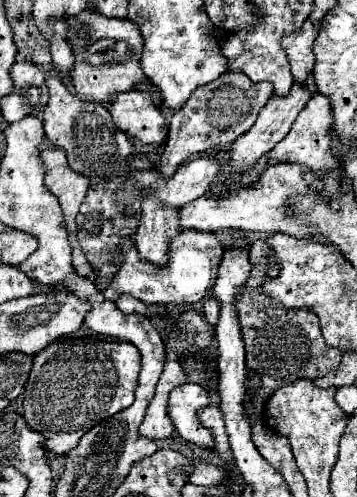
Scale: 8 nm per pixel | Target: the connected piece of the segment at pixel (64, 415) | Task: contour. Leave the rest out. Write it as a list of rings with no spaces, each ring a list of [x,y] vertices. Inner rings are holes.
[[[96,337],[52,343],[34,355],[34,365],[24,387],[24,421],[44,435],[44,449],[54,455],[72,451],[90,427],[126,409],[134,401],[140,373],[140,353],[132,343]]]

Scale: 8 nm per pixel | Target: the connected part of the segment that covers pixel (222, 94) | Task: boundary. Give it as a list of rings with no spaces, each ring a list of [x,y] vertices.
[[[226,71],[218,79],[198,87],[190,95],[188,103],[172,115],[168,125],[166,149],[162,153],[156,171],[164,175],[164,179],[170,179],[176,173],[176,169],[182,165],[182,161],[186,161],[190,155],[202,153],[206,149],[220,149],[236,141],[244,131],[252,127],[256,115],[260,113],[264,103],[268,103],[268,99],[272,97],[272,89],[274,87],[268,81],[250,83],[250,79],[242,79],[240,73],[232,73],[232,71]]]

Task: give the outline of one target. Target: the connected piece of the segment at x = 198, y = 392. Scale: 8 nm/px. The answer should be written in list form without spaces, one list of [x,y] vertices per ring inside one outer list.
[[[180,385],[170,391],[168,417],[182,439],[196,443],[198,447],[212,449],[212,435],[206,427],[196,423],[196,411],[208,405],[208,391],[202,385]]]

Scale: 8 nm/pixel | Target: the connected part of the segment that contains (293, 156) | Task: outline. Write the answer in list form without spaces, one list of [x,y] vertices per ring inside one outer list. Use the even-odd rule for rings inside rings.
[[[316,93],[306,103],[304,111],[300,111],[300,115],[296,117],[286,139],[282,139],[268,153],[268,157],[276,161],[286,161],[286,163],[304,163],[306,167],[312,167],[312,171],[328,171],[330,167],[340,167],[340,163],[330,153],[330,133],[328,133],[330,125],[332,125],[332,111],[330,111],[328,97],[324,97],[322,93]]]

